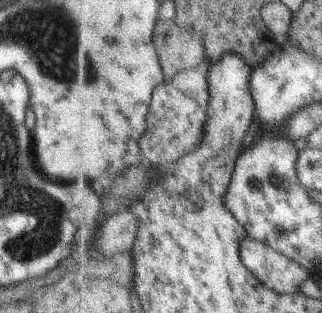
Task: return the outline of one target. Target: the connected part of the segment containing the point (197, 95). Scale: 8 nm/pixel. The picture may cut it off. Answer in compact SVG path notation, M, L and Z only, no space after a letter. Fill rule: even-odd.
M206 62L198 68L188 68L180 72L172 78L171 83L208 109L211 101L210 71L211 65Z

